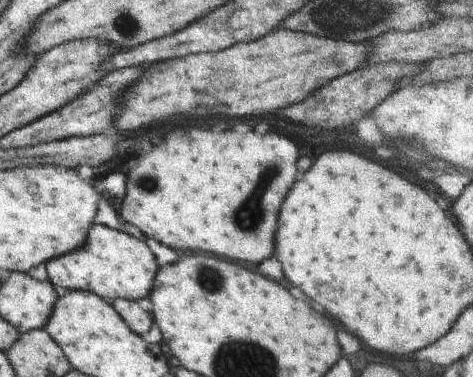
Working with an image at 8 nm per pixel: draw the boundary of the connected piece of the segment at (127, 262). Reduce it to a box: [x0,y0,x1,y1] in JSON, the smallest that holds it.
[46,223,159,301]

